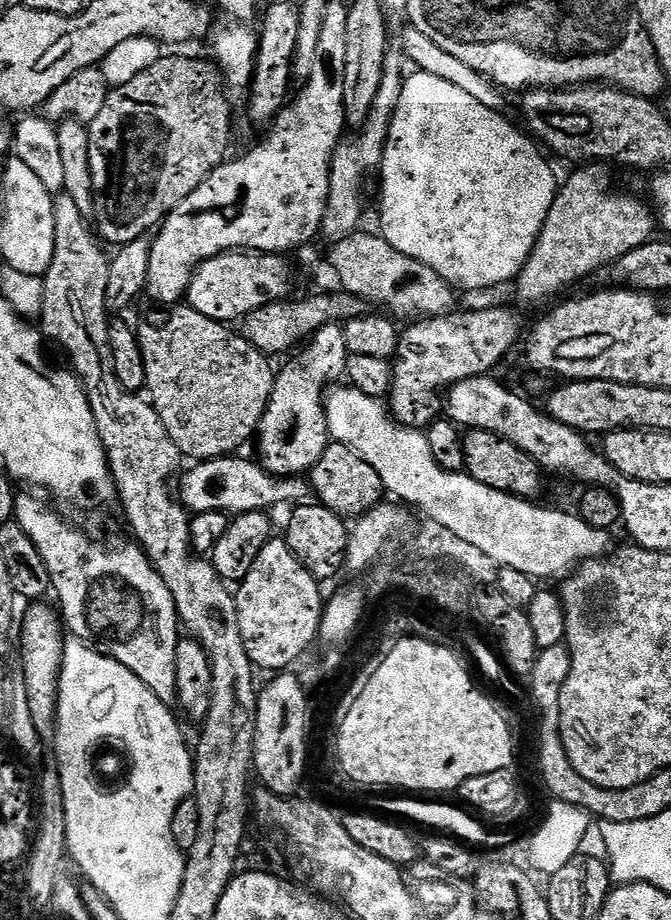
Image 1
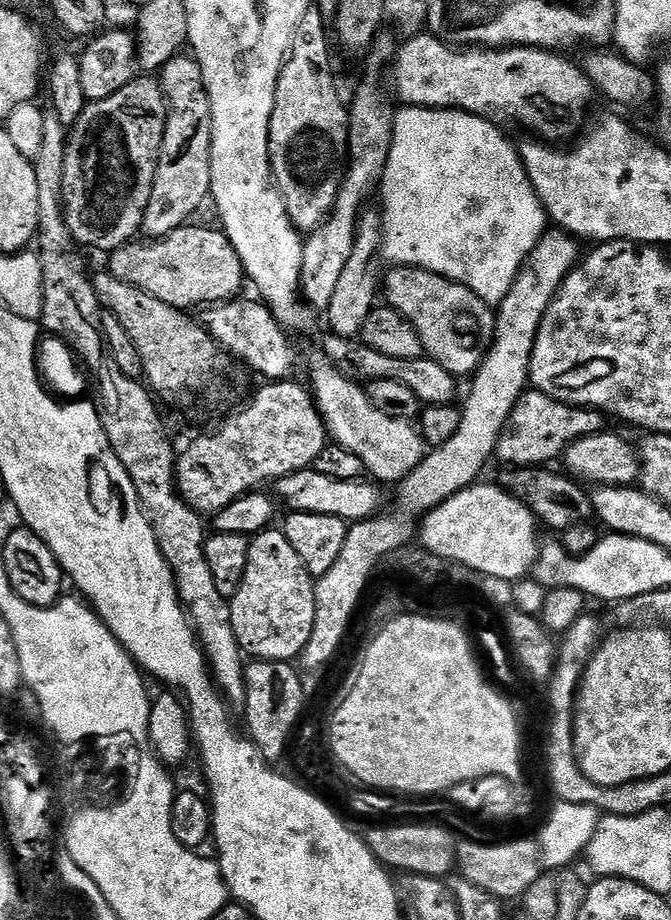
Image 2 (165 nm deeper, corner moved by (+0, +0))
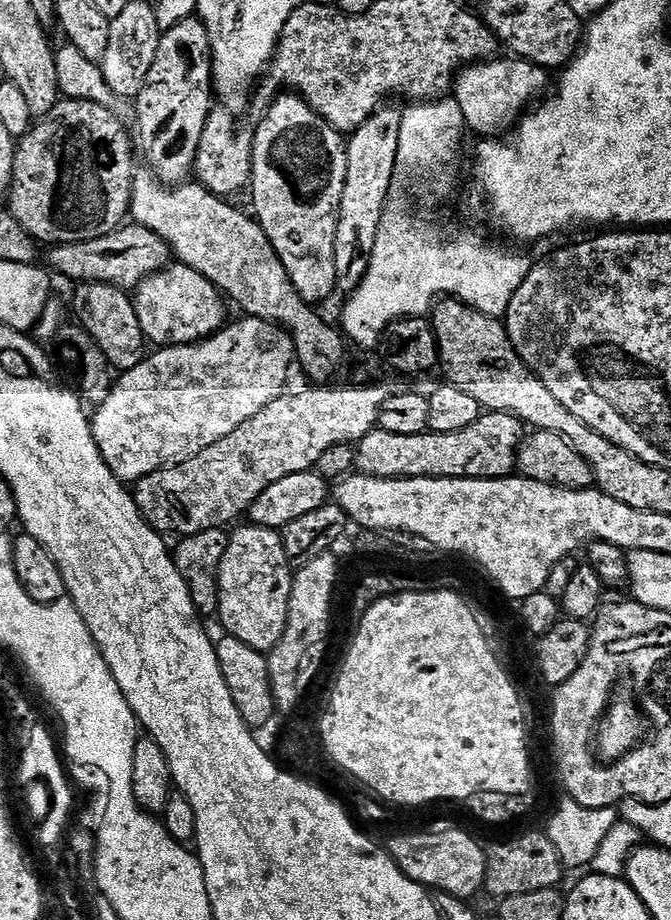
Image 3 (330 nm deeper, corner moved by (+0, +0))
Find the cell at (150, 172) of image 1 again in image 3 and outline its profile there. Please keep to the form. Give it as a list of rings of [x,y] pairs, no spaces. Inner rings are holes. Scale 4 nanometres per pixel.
[[[64,98],[54,106],[54,110],[50,110],[48,116],[43,117],[43,119],[41,119],[31,131],[25,133],[19,143],[17,143],[12,190],[8,193],[6,204],[11,211],[12,217],[41,245],[55,246],[57,244],[73,244],[74,242],[97,240],[106,234],[115,232],[117,228],[121,227],[121,225],[129,219],[132,211],[132,184],[136,180],[138,165],[132,161],[132,144],[134,148],[133,137],[132,140],[128,137],[128,132],[124,129],[123,122],[115,116],[116,114],[113,109],[102,106],[101,104],[95,104],[89,100],[70,100]]]

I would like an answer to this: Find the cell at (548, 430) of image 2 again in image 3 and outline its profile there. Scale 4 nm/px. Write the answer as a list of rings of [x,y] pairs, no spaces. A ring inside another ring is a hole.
[[[485,411],[466,430],[454,434],[390,434],[379,426],[355,445],[355,471],[365,476],[405,480],[406,478],[450,478],[451,480],[500,480],[517,471],[516,455],[526,439],[526,426],[517,416]]]

